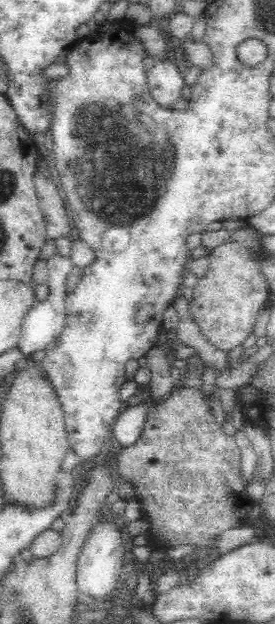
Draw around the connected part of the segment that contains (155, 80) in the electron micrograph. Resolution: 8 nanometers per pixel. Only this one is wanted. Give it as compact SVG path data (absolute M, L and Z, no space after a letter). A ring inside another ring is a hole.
M174 55L166 59L157 58L154 66L147 71L150 93L160 105L167 107L180 97L183 78L180 76Z

